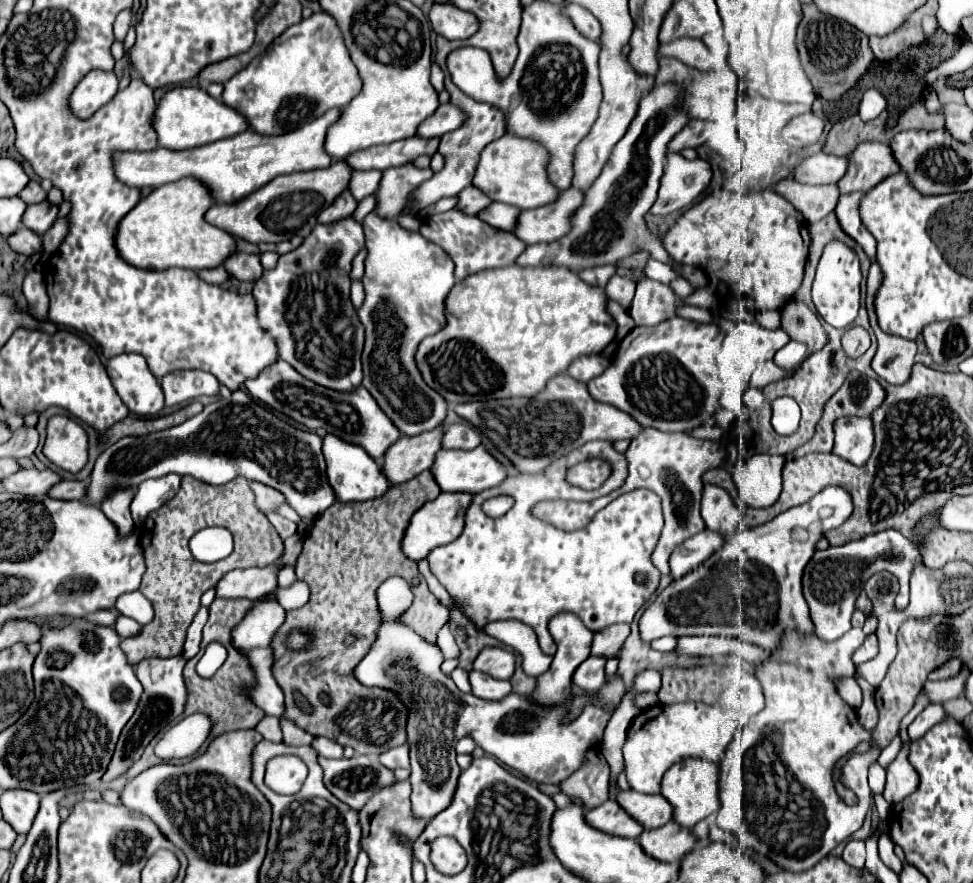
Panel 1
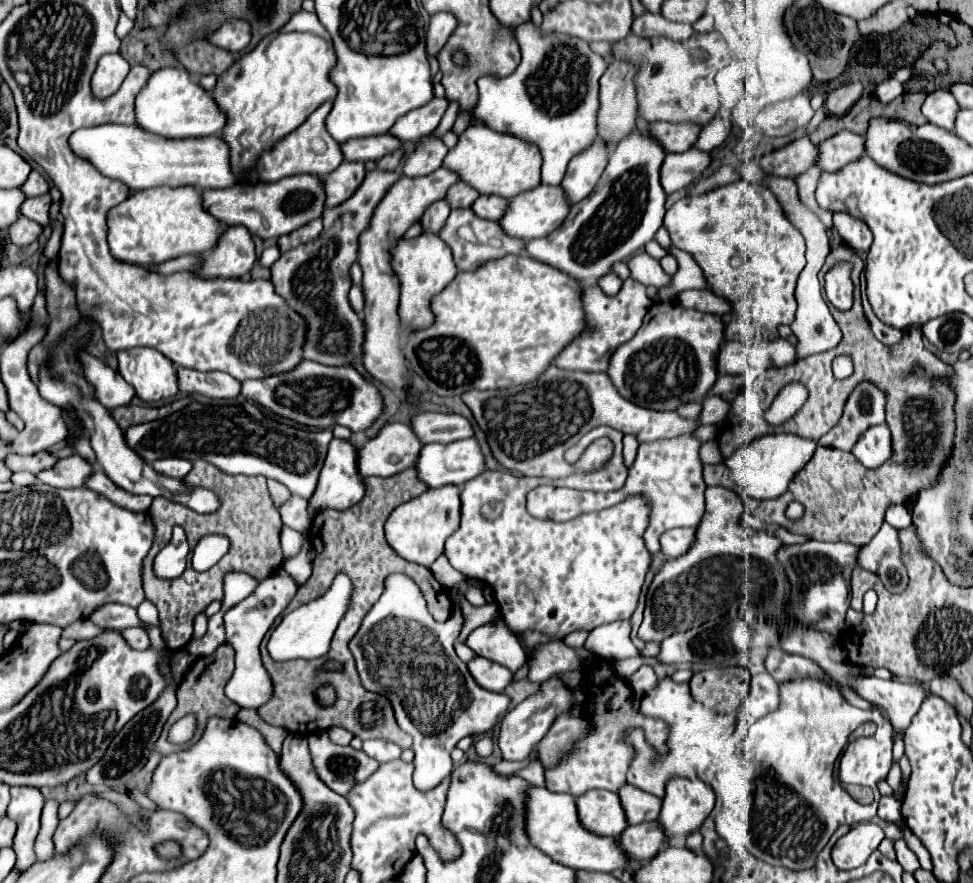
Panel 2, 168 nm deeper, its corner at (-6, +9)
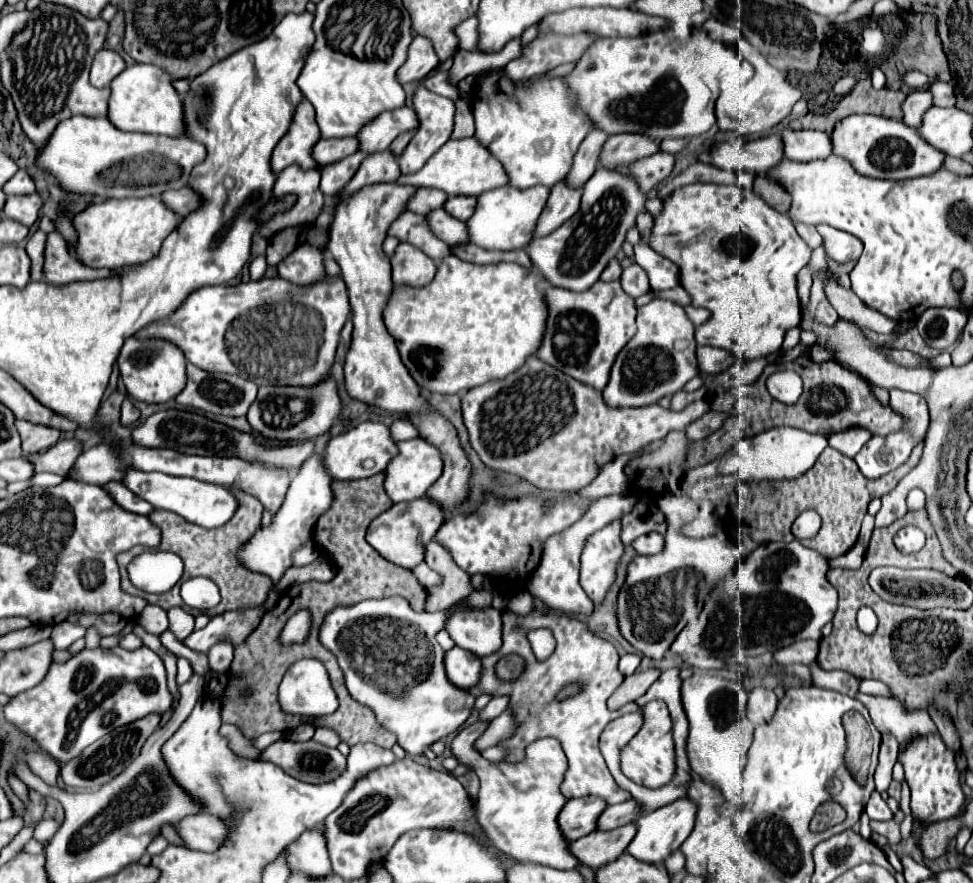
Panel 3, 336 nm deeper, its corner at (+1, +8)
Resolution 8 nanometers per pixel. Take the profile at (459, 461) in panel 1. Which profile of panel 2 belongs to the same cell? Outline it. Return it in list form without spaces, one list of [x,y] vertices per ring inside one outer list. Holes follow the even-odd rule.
[[[464,438],[450,444],[424,444],[422,454],[418,454],[418,464],[414,464],[414,468],[418,472],[418,480],[422,480],[428,488],[440,488],[446,484],[462,486],[484,472],[484,456],[476,438]]]

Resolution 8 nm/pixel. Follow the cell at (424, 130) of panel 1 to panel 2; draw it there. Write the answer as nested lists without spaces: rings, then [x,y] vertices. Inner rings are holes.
[[[432,98],[430,104],[424,104],[422,108],[416,108],[416,110],[410,110],[406,116],[402,116],[394,124],[390,134],[398,136],[398,140],[402,140],[402,142],[418,142],[426,134],[434,132],[434,128],[442,120],[446,108],[448,108],[446,98]]]

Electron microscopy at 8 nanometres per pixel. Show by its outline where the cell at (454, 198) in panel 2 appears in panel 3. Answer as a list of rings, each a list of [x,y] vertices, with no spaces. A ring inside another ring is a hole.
[[[423,187],[423,189],[419,189],[415,193],[415,197],[411,199],[411,205],[407,205],[407,209],[415,211],[415,213],[427,215],[429,211],[443,207],[445,201],[447,201],[447,197],[449,195],[443,193],[443,191],[439,191],[439,189],[427,189],[427,187]]]

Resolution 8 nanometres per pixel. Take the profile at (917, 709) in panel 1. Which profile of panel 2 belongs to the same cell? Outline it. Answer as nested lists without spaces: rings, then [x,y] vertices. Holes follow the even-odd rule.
[[[893,762],[892,768],[890,769],[890,772],[887,776],[886,781],[892,787],[893,791],[901,792],[900,801],[902,800],[902,797],[903,797],[903,792],[900,788],[901,778],[902,778],[902,772],[901,772],[900,766],[898,763]]]

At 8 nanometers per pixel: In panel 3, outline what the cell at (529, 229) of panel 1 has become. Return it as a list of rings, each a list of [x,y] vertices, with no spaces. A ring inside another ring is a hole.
[[[511,185],[491,189],[477,197],[477,209],[471,221],[467,221],[471,243],[483,249],[523,249],[531,239],[537,225],[537,219],[545,207],[549,189],[535,185],[529,189],[517,189]]]

